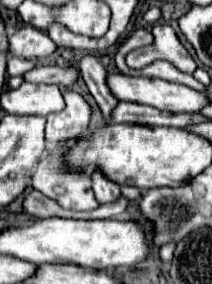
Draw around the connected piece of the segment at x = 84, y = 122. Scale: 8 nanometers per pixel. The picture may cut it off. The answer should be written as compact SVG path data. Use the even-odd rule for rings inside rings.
M70 89L62 91L62 95L66 101L64 111L48 115L46 141L50 141L50 143L72 139L72 137L84 133L90 123L90 107L82 99L82 95L78 95L76 91L70 91Z

